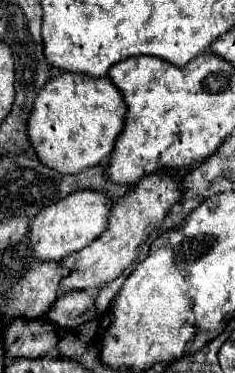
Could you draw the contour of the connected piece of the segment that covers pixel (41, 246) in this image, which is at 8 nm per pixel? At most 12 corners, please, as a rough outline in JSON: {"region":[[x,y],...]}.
{"region":[[80,190],[32,220],[32,256],[62,260],[106,228],[104,194]]}

